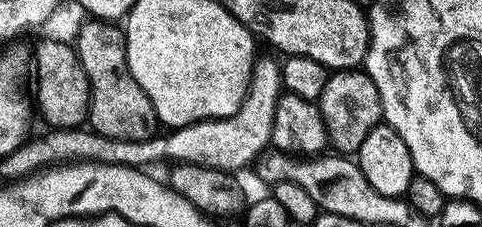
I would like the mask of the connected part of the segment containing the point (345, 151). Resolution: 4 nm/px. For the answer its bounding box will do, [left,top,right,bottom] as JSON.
[315,69,383,157]

